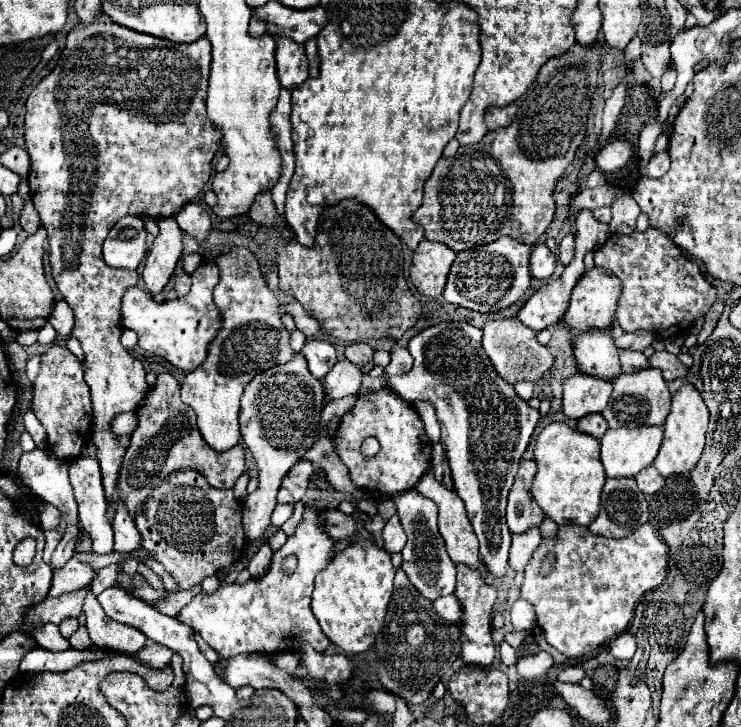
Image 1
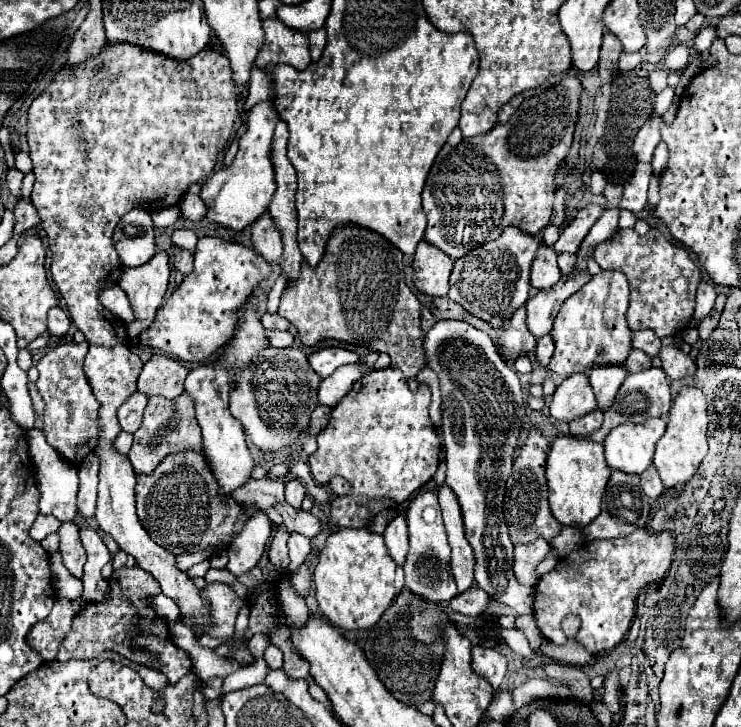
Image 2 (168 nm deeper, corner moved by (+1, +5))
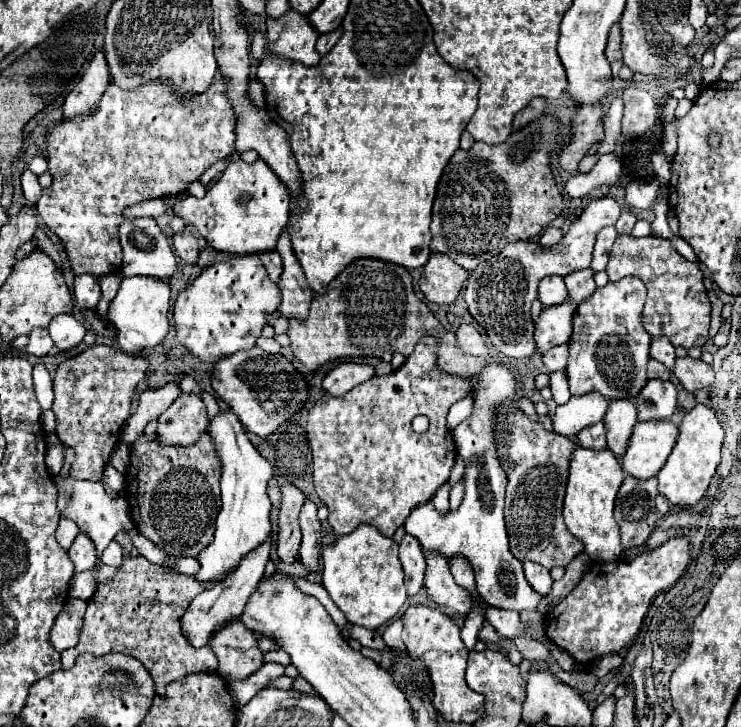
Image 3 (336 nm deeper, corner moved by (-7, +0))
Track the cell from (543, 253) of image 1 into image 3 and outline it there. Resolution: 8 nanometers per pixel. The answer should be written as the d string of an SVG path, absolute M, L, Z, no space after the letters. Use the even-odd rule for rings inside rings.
M559 276L543 278L539 282L539 300L543 302L543 306L563 304L567 300L567 290L565 290L563 278L559 278Z

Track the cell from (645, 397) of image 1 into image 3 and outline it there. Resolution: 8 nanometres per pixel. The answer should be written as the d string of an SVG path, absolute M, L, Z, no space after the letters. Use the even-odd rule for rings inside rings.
M649 380L635 400L639 420L665 420L677 408L677 388L671 382Z

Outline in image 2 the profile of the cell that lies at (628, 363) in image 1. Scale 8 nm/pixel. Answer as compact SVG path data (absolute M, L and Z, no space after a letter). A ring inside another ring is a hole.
M631 349L629 357L627 357L627 361L625 361L625 369L627 369L629 373L635 373L635 371L643 371L643 369L647 369L647 367L651 367L651 359L649 359L643 351Z

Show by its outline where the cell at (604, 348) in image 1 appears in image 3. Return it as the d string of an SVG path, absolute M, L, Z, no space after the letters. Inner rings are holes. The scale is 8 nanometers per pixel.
M615 400L609 402L607 418L603 420L607 428L607 448L621 458L627 450L627 442L633 434L633 428L637 424L637 410L631 400Z

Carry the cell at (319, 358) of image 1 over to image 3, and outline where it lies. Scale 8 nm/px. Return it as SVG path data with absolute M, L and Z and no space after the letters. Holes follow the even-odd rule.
M345 362L335 366L323 380L323 390L329 392L331 396L343 396L355 386L367 382L369 378L375 376L375 368L369 364L353 364Z

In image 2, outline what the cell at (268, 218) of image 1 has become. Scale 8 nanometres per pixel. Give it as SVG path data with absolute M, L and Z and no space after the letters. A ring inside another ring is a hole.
M265 211L255 223L251 225L251 239L255 249L271 263L277 261L283 253L283 243L281 243L281 233L275 225L275 219Z

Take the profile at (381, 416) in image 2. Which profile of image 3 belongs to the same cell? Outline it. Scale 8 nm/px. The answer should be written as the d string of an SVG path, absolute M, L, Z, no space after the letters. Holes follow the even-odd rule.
M425 336L399 370L389 376L373 376L345 396L323 396L311 408L307 418L307 438L313 450L315 492L329 508L329 524L337 536L353 532L359 524L371 524L385 536L393 536L395 530L405 524L409 512L415 506L429 502L437 488L449 480L449 472L455 464L455 440L449 432L447 412L475 388L471 378L447 374L437 368L437 346L437 338ZM419 414L429 418L429 428L423 434L417 434L411 428L411 420Z

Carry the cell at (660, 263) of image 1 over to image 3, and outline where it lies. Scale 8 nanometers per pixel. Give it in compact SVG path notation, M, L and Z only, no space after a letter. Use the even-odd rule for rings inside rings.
M619 234L609 252L607 276L611 282L621 280L623 276L637 276L645 282L649 292L643 310L643 328L653 338L667 336L673 346L683 346L687 350L707 342L711 304L703 286L703 272L697 264L685 260L667 238L633 238Z

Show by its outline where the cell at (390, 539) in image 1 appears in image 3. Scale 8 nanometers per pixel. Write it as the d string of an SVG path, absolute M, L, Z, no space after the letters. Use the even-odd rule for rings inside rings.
M405 534L403 542L399 546L399 558L401 558L401 564L403 564L403 572L405 572L407 594L415 596L423 588L425 556L423 556L419 542L415 542L415 538L411 538L409 534Z

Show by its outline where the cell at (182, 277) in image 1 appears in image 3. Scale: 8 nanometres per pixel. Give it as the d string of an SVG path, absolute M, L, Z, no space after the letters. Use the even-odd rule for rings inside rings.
M183 230L181 234L173 234L173 248L177 252L177 256L185 262L197 262L199 256L199 244L197 238L191 230Z

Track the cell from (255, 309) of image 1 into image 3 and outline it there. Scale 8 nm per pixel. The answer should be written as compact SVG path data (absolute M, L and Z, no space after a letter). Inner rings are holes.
M221 410L215 420L209 424L209 434L215 442L217 454L223 464L221 476L221 510L217 516L217 530L209 546L205 546L199 556L199 572L195 580L201 584L207 582L221 582L225 580L239 562L261 546L271 534L271 500L267 496L267 482L273 478L271 464L253 448L247 434L243 432L243 424L237 420L233 410Z

